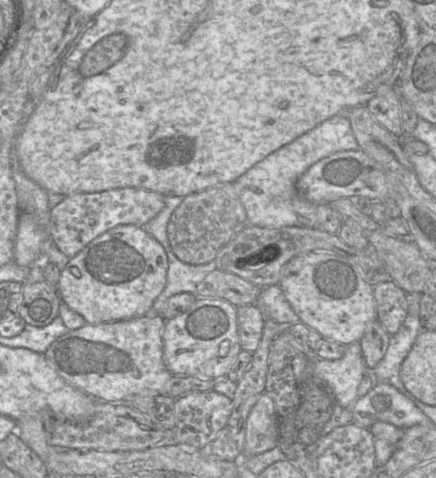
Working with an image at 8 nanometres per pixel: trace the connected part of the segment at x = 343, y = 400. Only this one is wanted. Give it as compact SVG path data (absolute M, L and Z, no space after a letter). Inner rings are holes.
M364 357L359 362L344 358L312 361L314 373L330 386L341 406L349 407L356 401L358 386L368 373Z

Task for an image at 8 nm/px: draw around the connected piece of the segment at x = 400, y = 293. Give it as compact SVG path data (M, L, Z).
M388 280L374 286L373 295L377 320L390 335L394 335L407 316L407 293L393 280Z

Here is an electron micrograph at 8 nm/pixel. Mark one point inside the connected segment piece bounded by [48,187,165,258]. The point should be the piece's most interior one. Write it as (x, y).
(81, 217)

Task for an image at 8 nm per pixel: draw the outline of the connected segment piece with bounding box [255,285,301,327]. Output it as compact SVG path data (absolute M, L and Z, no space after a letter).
M278 285L263 287L255 305L261 309L266 319L283 327L301 322Z

